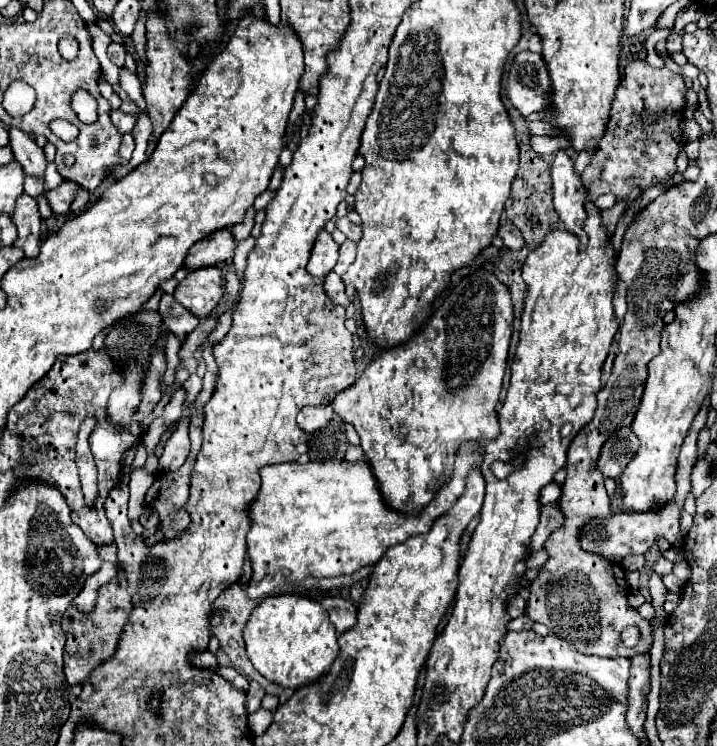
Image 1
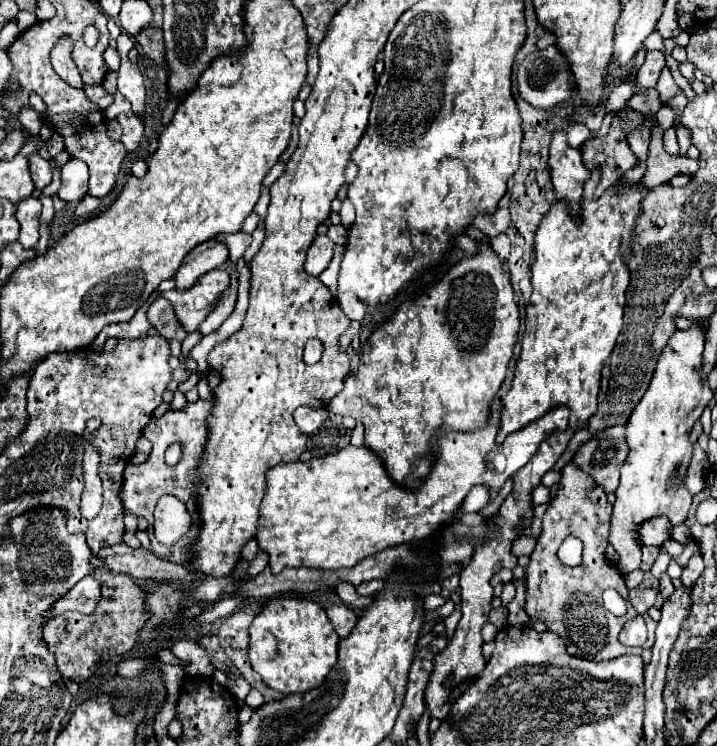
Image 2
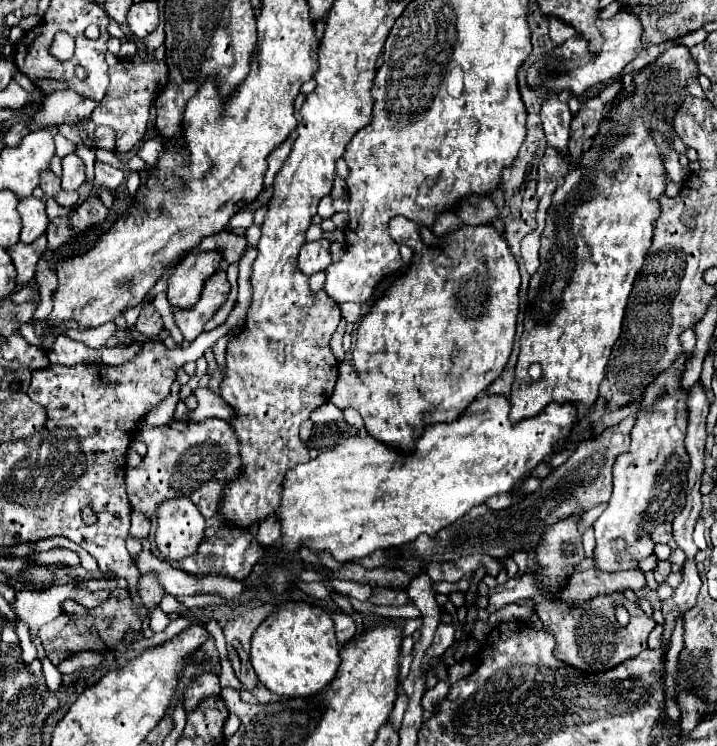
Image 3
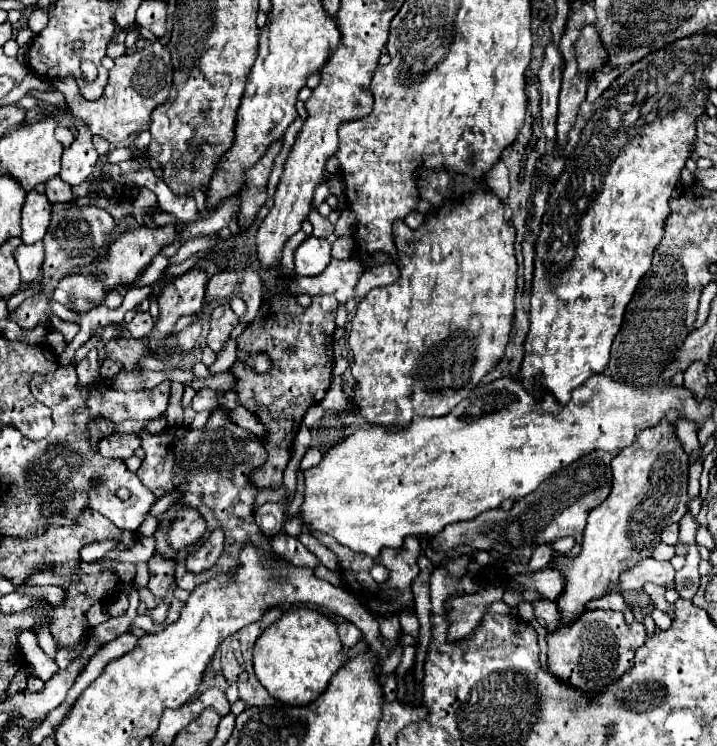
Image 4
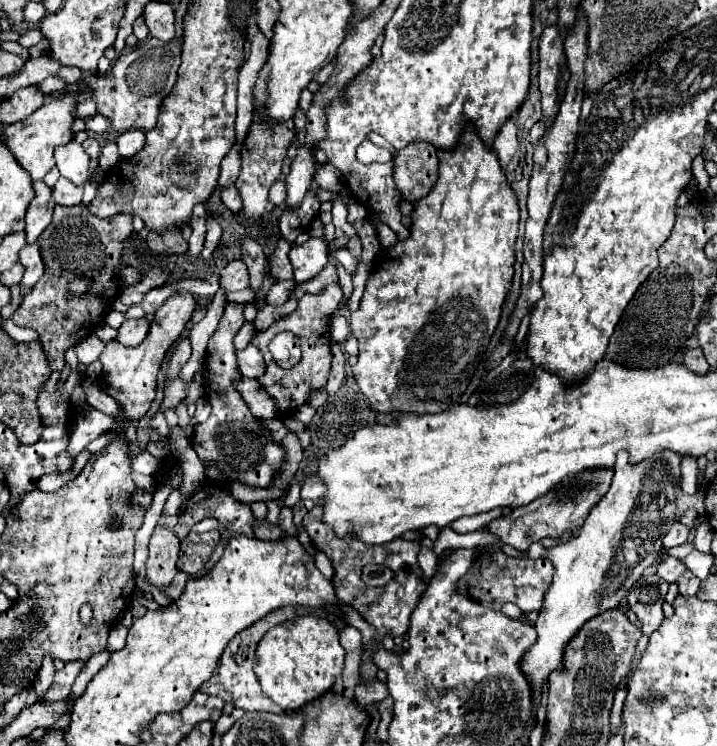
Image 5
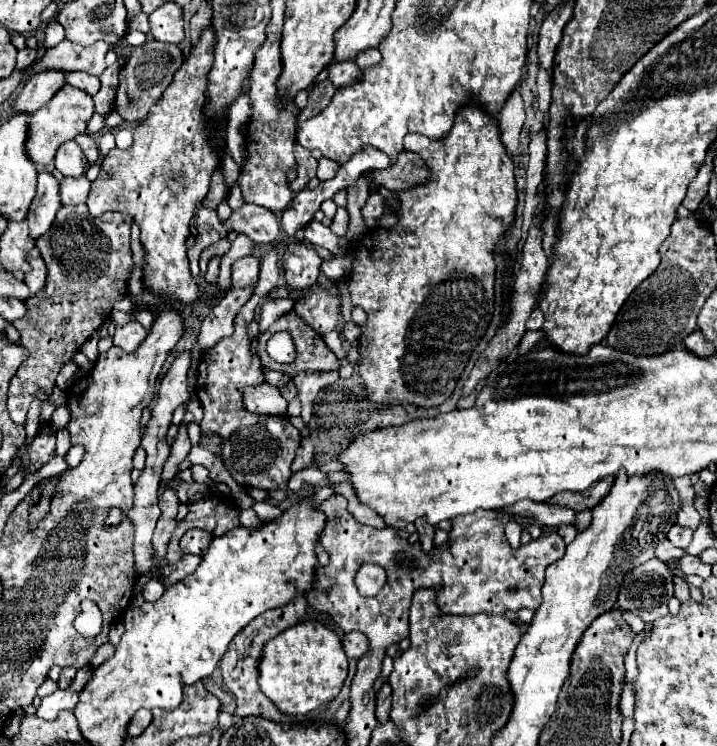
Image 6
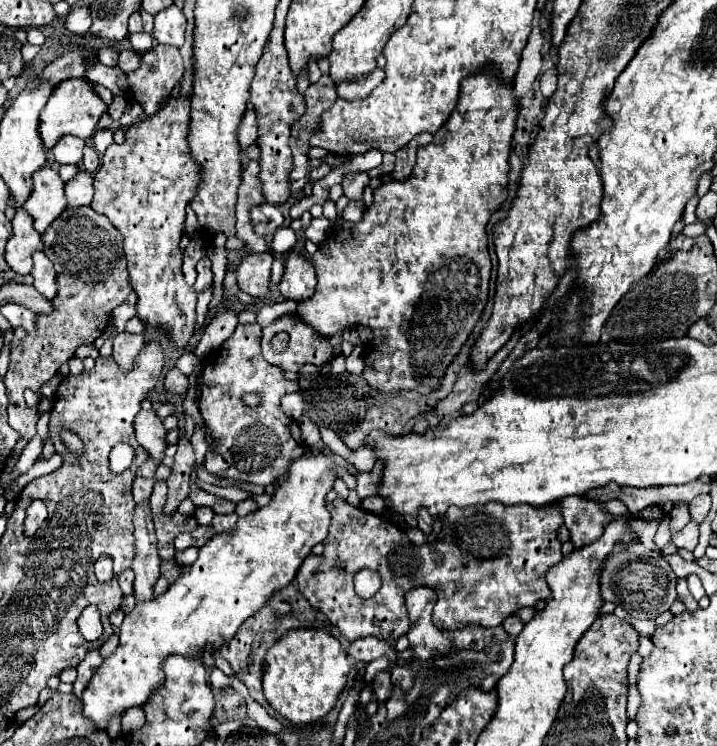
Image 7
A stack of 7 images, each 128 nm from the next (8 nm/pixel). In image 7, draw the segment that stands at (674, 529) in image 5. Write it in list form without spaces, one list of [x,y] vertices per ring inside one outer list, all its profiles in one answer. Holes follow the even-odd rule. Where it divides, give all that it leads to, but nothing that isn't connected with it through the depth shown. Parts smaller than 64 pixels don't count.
[[[692,520],[690,524],[686,524],[680,532],[672,534],[672,544],[676,548],[686,548],[686,550],[694,550],[698,542],[698,524]]]

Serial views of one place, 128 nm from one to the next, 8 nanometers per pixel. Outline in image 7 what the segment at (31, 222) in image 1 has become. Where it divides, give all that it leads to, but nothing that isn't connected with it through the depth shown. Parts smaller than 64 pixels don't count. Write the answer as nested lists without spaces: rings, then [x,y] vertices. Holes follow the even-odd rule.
[[[48,166],[34,172],[32,198],[28,198],[24,210],[34,218],[36,232],[44,234],[44,230],[62,214],[64,208],[64,182],[60,180],[58,172]]]

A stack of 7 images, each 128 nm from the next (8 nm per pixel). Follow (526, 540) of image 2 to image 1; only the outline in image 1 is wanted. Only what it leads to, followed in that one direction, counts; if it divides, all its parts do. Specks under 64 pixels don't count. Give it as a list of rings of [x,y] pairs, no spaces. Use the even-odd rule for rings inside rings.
[[[552,502],[552,504],[542,506],[540,524],[538,524],[538,528],[536,528],[534,536],[532,536],[532,552],[538,552],[538,550],[544,546],[546,538],[548,538],[554,530],[562,528],[562,522],[564,522],[562,518],[564,518],[564,516],[562,516],[562,512],[560,512],[558,502]]]

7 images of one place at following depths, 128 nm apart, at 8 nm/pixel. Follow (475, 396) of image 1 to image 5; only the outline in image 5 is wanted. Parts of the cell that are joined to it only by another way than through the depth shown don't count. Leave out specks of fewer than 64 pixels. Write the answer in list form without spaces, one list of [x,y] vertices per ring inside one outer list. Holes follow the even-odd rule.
[[[466,126],[456,150],[450,152],[438,152],[440,156],[440,174],[438,174],[438,182],[432,188],[432,192],[414,202],[414,212],[410,214],[412,218],[412,228],[410,228],[410,236],[408,240],[400,240],[396,246],[392,246],[388,250],[388,258],[378,266],[378,270],[374,270],[374,274],[370,274],[368,284],[364,288],[364,296],[360,300],[360,308],[356,312],[352,312],[352,336],[358,340],[358,362],[352,368],[352,374],[362,390],[362,394],[370,400],[372,410],[376,412],[414,412],[414,414],[436,414],[436,412],[444,412],[448,410],[452,404],[458,404],[462,394],[468,388],[468,382],[472,380],[488,344],[492,334],[498,328],[500,322],[500,314],[502,314],[502,306],[508,298],[510,286],[512,286],[512,276],[514,276],[514,242],[516,242],[516,234],[518,234],[518,204],[516,204],[516,196],[512,192],[512,188],[506,182],[506,176],[498,164],[498,158],[494,154],[494,150],[486,148],[484,142],[478,138],[478,134],[474,132],[472,126]]]

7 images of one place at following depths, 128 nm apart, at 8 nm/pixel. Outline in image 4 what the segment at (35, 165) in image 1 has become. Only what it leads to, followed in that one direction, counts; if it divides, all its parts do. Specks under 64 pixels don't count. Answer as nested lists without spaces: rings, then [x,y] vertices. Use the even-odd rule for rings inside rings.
[[[58,176],[50,178],[46,182],[46,196],[52,204],[60,202],[60,204],[66,204],[66,202],[72,202],[74,200],[74,194],[72,194],[72,188],[68,184],[64,184],[64,180],[60,180]]]

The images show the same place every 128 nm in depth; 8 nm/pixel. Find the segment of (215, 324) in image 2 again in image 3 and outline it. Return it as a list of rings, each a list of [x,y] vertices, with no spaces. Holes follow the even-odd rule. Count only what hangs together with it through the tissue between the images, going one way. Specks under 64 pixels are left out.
[[[220,232],[214,236],[208,236],[200,242],[200,246],[196,246],[192,252],[200,252],[200,250],[214,250],[220,248],[224,254],[224,260],[228,264],[236,264],[242,256],[242,252],[246,250],[246,236],[236,236],[234,232]]]

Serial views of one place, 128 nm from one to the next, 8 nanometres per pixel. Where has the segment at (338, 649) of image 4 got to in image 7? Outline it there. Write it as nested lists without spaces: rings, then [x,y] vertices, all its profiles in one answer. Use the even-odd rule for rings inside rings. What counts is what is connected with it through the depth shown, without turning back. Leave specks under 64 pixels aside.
[[[288,630],[266,654],[264,696],[268,704],[294,724],[310,724],[326,716],[348,680],[348,658],[342,644],[324,630]]]

